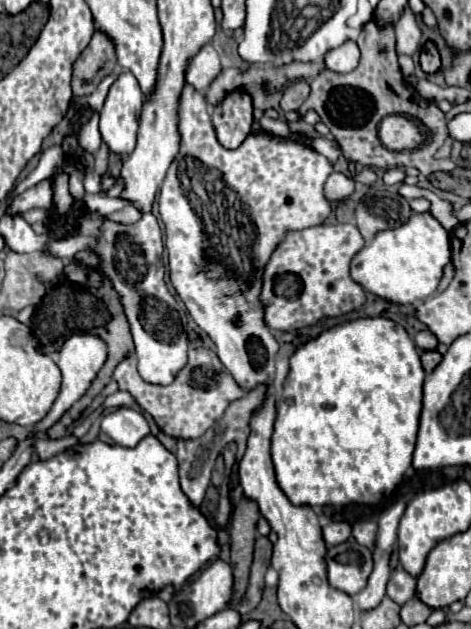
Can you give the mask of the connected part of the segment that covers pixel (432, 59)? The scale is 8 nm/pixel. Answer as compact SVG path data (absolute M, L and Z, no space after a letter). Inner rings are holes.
M428 41L422 48L422 70L424 72L437 72L441 67L441 58L436 46Z

